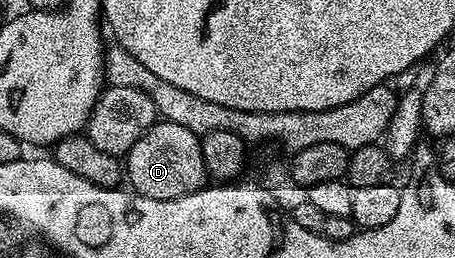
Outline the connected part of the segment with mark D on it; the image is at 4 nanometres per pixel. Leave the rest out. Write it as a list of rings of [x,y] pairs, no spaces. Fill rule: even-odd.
[[[160,119],[127,151],[125,180],[138,196],[154,200],[172,200],[196,192],[209,180],[205,158],[201,158],[200,137],[185,126],[177,126],[177,122]]]

